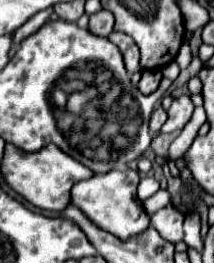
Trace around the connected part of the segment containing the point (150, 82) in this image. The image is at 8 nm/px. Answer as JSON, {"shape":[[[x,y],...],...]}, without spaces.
{"shape":[[[145,70],[137,88],[141,90],[141,94],[151,94],[151,92],[157,90],[159,82],[161,82],[161,70],[153,70],[153,72]]]}

